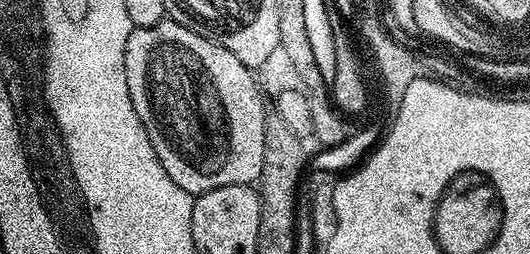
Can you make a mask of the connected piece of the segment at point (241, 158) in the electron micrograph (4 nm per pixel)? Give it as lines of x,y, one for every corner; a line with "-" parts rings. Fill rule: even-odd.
164,19
155,26
146,28
134,28
133,33
127,38
127,50
125,51
125,69
127,70
127,90
131,94
131,102
151,138
151,146
163,162
163,170
171,174
171,178
183,190
194,194
200,194
207,190
215,190
219,186
235,186
236,184
253,184
260,181
261,171
263,170
263,130
265,129
265,118
267,109
265,109
265,100
261,97
261,92
257,89
257,80
254,69
248,68
231,50
223,50
213,40
199,37
197,33
192,32
187,26
176,24
174,20

